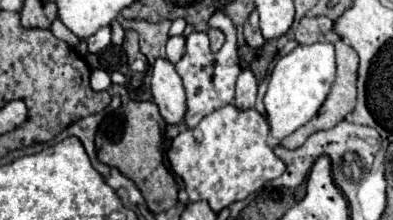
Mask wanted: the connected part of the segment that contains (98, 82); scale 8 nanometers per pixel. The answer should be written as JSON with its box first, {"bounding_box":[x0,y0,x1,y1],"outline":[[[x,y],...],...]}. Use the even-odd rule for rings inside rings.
{"bounding_box":[91,70,111,92],"outline":[[[93,70],[91,72],[91,88],[95,92],[101,92],[101,90],[107,90],[111,86],[111,76],[103,70]]]}

